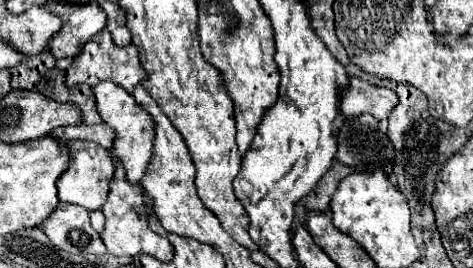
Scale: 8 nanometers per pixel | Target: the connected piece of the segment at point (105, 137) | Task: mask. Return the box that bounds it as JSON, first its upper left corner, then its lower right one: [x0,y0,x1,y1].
[62,123,114,149]

